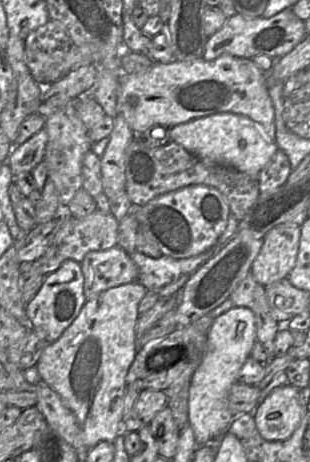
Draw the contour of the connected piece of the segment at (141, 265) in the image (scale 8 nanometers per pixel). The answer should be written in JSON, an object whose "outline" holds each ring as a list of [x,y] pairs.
{"outline":[[[230,213],[225,231],[219,237],[217,244],[197,256],[186,259],[174,259],[168,256],[151,258],[141,253],[129,254],[138,268],[137,282],[148,291],[157,292],[164,286],[178,280],[183,275],[192,275],[207,260],[215,255],[229,239],[237,233],[239,221]]]}

